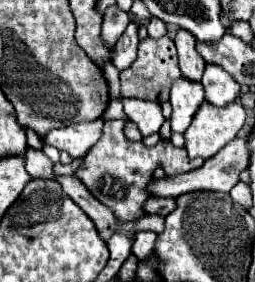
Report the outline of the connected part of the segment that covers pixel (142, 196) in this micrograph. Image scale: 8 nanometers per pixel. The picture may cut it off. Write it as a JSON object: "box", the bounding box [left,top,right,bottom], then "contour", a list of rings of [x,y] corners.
{"box":[75,120,203,224],"contour":[[[105,120],[103,126],[103,134],[97,140],[97,144],[89,150],[89,154],[85,156],[83,166],[75,172],[77,178],[81,178],[81,182],[87,186],[87,190],[105,206],[109,206],[115,214],[115,218],[125,224],[125,222],[137,222],[145,216],[143,204],[149,198],[147,186],[153,178],[155,168],[163,168],[163,172],[167,176],[175,176],[175,174],[183,174],[183,172],[191,172],[195,168],[203,166],[203,158],[191,160],[185,154],[185,148],[177,148],[171,142],[161,140],[157,146],[149,148],[143,142],[131,142],[125,138],[123,134],[123,120]]]}

